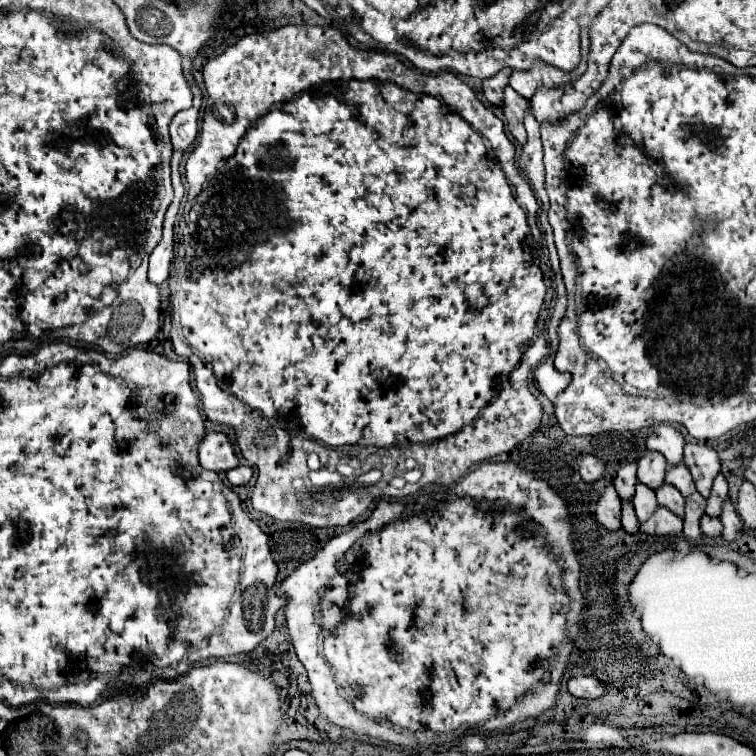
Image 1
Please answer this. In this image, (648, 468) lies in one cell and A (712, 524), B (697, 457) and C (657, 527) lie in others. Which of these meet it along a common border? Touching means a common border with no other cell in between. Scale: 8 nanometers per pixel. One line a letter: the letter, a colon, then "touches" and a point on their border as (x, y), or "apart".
A: apart
B: apart
C: apart

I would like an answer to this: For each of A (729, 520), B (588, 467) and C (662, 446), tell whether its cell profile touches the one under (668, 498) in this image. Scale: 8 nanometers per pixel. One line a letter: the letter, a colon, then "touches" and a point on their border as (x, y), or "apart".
A: apart
B: apart
C: apart

